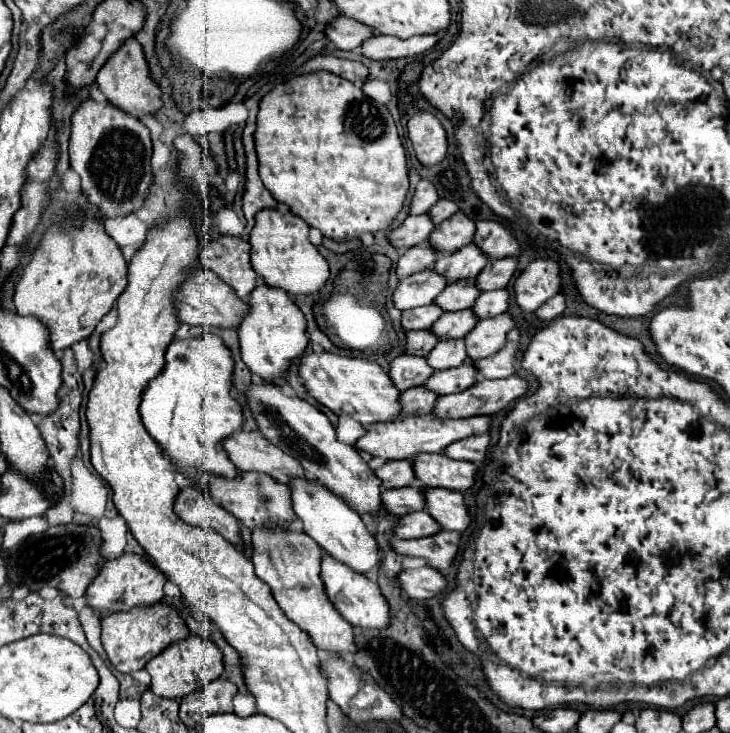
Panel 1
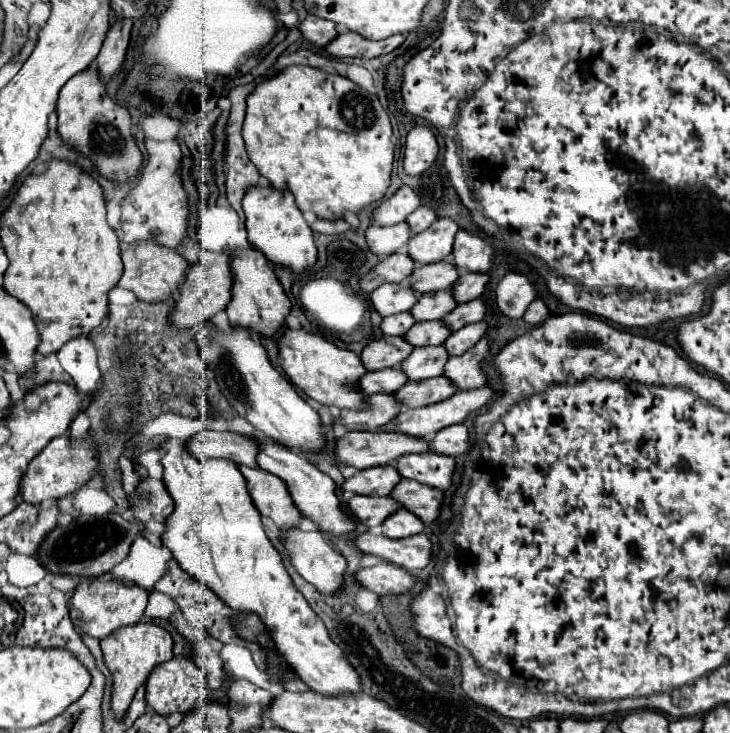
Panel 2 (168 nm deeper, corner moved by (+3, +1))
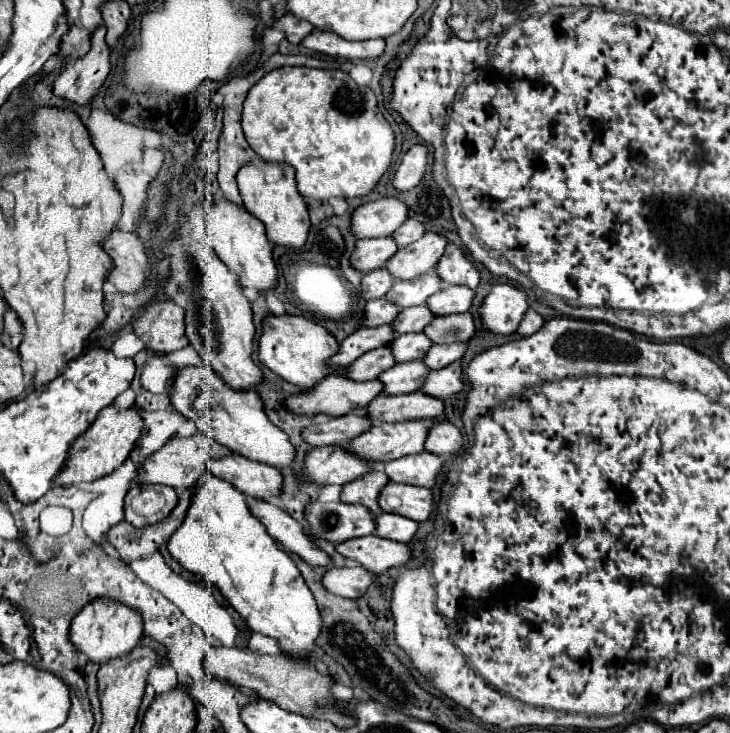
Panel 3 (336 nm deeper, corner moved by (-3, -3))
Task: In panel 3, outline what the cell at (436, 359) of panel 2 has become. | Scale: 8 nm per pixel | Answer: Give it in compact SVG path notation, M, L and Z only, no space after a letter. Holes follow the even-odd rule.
M411 360L403 364L395 364L391 370L383 372L379 380L385 384L385 394L407 394L415 392L427 380L431 370L421 360Z

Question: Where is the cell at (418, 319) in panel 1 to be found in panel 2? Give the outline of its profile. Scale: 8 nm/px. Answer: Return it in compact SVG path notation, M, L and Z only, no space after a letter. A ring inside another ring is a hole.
M401 312L401 314L395 314L395 316L383 318L379 330L381 330L385 336L403 336L413 324L415 324L413 316L411 316L409 312Z

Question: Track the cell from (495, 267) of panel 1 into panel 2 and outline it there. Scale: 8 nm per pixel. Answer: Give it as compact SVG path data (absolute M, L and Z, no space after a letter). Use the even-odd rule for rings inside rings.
M461 270L457 282L451 288L455 302L463 304L463 302L471 302L471 300L479 298L483 294L487 282L489 282L487 274L469 274L469 272Z

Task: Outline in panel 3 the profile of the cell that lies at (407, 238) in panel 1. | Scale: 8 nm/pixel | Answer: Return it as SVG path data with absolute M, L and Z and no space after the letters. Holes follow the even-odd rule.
M393 236L363 238L363 240L357 240L357 248L355 248L351 260L357 270L371 272L375 268L383 268L397 250L399 250L399 246L393 240Z

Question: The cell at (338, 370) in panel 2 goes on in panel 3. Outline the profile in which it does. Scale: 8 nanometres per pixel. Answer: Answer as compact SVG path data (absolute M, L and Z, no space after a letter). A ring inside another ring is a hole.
M269 316L263 320L263 332L259 338L259 360L283 380L311 390L327 376L347 376L347 368L333 368L329 360L339 352L339 342L317 322L303 316Z

